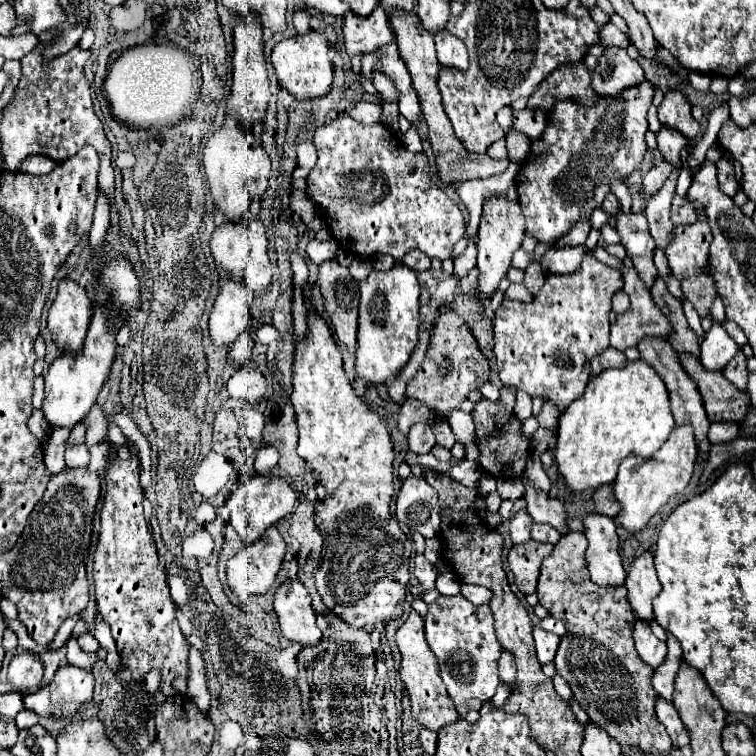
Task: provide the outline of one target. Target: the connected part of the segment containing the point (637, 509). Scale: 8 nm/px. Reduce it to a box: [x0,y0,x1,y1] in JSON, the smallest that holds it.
[614,425,698,531]

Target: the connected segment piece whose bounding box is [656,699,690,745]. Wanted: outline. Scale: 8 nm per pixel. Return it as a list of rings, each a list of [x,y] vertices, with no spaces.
[[[658,699],[658,703],[656,703],[656,713],[658,713],[658,719],[664,723],[666,731],[670,733],[674,745],[688,745],[688,743],[690,743],[690,735],[688,735],[684,723],[680,721],[680,715],[678,715],[678,711],[674,709],[672,703],[668,703],[668,701],[664,701],[664,699]]]

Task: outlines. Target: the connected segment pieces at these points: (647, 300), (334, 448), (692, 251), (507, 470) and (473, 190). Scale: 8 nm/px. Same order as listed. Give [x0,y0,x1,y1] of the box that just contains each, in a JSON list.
[[594,245,670,351],[292,313,412,629],[666,219,716,317],[472,387,530,479],[456,163,520,235]]

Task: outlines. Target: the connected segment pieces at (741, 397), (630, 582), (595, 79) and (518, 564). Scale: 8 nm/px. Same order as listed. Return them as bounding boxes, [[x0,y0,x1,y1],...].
[[678,353,750,423],[626,549,662,621],[592,49,644,97],[508,541,552,593]]

